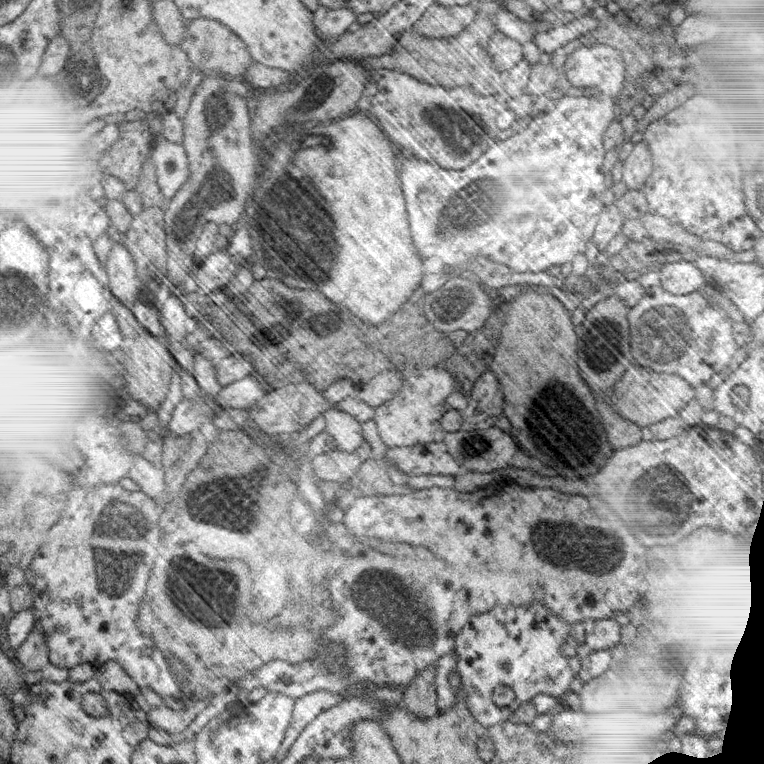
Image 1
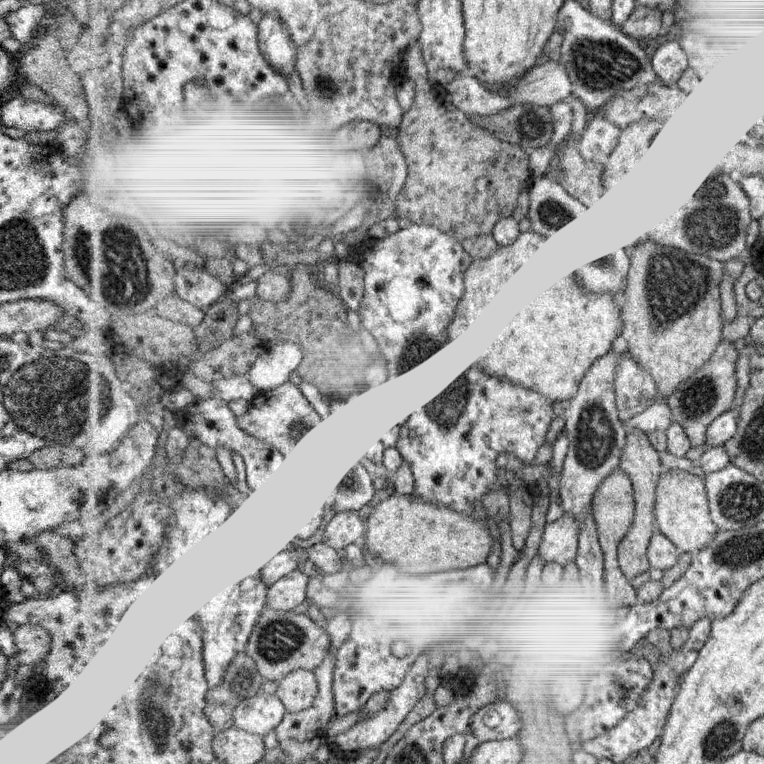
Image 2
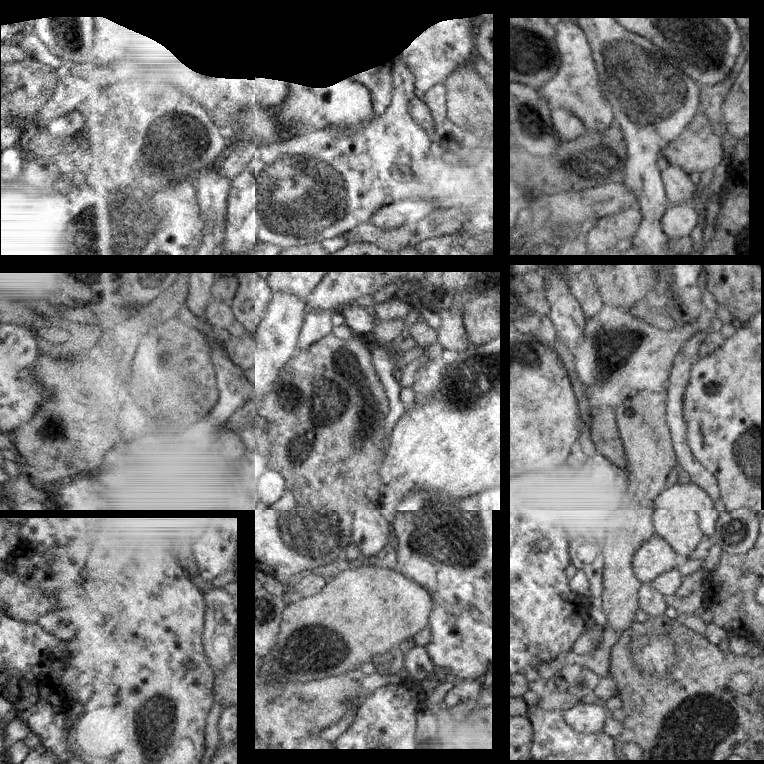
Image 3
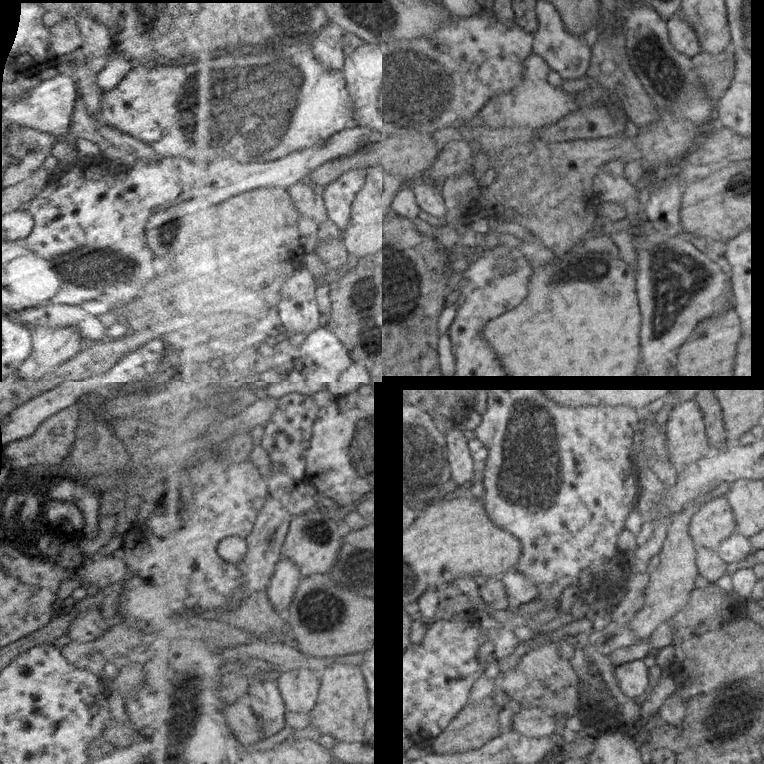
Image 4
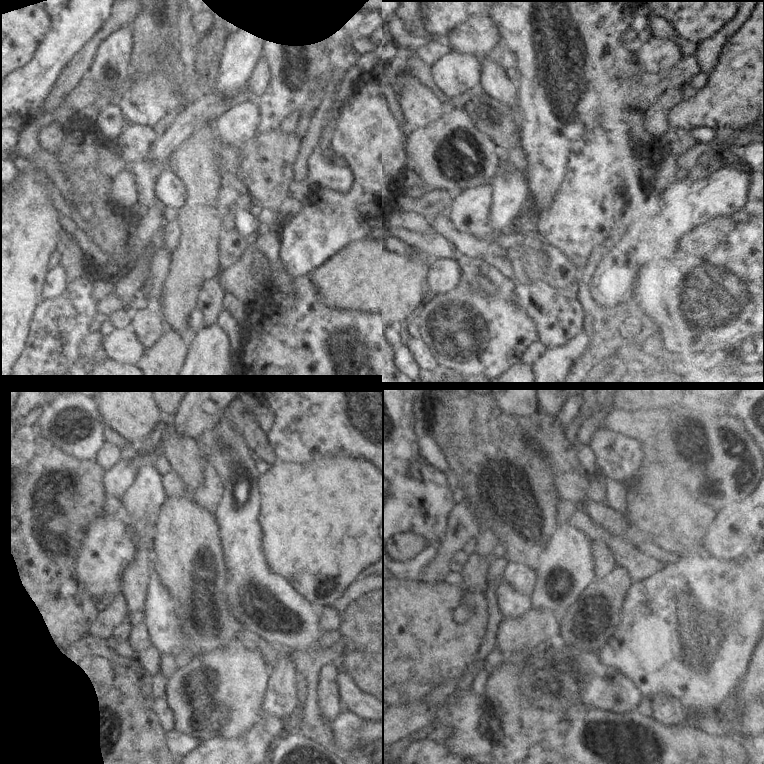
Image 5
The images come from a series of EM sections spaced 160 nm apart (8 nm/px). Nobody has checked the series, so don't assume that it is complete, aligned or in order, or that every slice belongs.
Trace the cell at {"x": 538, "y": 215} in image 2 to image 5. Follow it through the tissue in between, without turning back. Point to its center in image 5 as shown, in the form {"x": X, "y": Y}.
{"x": 264, "y": 604}

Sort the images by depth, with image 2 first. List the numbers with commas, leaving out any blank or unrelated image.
2, 5, 4, 3, 1

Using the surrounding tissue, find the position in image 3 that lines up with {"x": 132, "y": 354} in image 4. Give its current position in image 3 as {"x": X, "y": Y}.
{"x": 66, "y": 493}

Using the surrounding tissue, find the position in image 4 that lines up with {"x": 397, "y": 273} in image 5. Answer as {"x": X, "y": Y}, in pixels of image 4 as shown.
{"x": 452, "y": 532}

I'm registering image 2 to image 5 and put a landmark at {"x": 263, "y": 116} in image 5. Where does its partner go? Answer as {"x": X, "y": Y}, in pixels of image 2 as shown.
{"x": 454, "y": 725}

